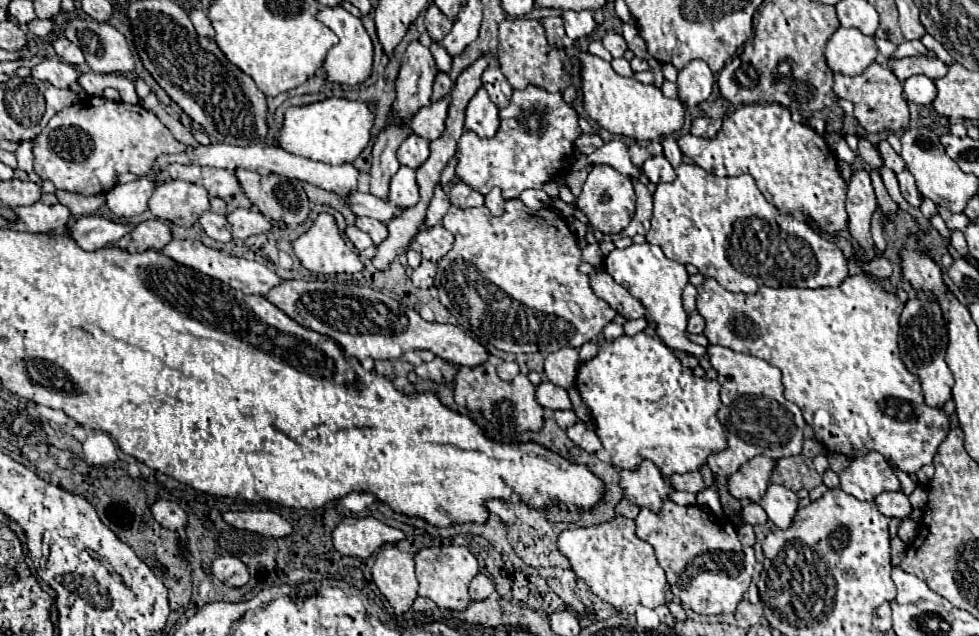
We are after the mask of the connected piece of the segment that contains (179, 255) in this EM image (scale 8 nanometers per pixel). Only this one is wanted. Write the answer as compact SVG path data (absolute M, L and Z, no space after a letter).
M173 239L173 241L169 241L169 243L161 249L161 253L163 253L165 257L169 257L169 259L181 263L181 265L185 265L185 267L191 267L191 269L195 269L195 271L201 271L203 275L209 275L209 277L213 277L213 279L219 279L219 281L227 283L229 287L243 291L245 295L265 295L273 285L279 285L279 283L281 283L281 279L279 279L269 267L265 267L263 263L249 261L249 259L241 259L241 257L223 255L221 251L215 251L215 249L203 245L203 243L197 241L197 239L195 239L195 241L191 241L191 239L187 239L187 241L177 241L177 239Z

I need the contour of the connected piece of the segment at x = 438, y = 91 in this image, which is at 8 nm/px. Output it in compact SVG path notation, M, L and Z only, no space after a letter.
M439 73L437 77L435 77L435 87L433 87L433 99L443 99L451 91L451 79L449 79L449 75L445 75L445 73Z

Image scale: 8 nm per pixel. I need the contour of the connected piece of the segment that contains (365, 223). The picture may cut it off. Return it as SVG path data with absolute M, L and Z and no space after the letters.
M357 217L355 219L355 227L361 229L363 233L367 233L375 245L379 245L385 237L387 237L387 227L385 223L377 221L377 219L371 219L371 217Z

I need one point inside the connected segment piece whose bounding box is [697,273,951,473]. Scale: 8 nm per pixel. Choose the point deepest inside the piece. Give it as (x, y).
(836, 347)

